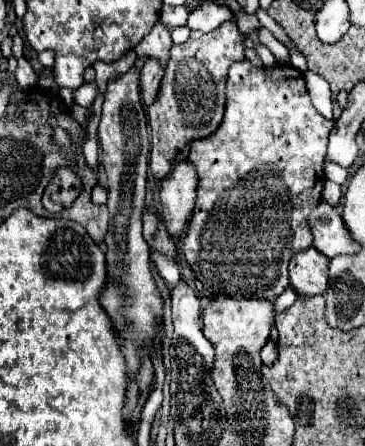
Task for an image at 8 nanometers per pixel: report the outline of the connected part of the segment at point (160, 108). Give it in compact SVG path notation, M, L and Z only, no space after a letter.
M227 21L213 29L211 33L191 31L191 37L171 47L169 63L159 87L159 95L153 105L149 105L149 125L151 125L151 173L163 179L177 159L177 153L185 149L193 139L203 139L211 135L223 119L225 109L225 81L231 63L245 59L243 35L233 21Z

